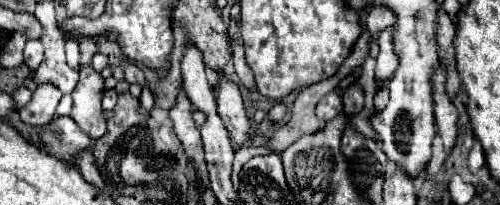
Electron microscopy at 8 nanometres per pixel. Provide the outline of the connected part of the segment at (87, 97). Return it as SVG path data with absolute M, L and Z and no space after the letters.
M80 36L80 80L72 92L74 106L70 118L88 134L88 138L98 140L106 132L106 116L102 108L104 78L92 68L92 56L98 52L96 42L90 36Z

